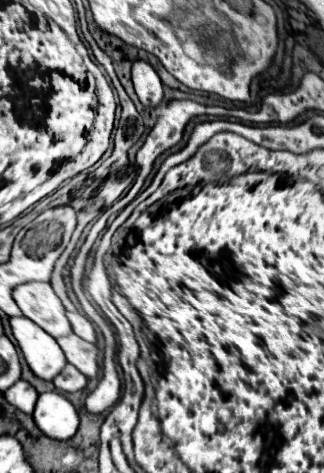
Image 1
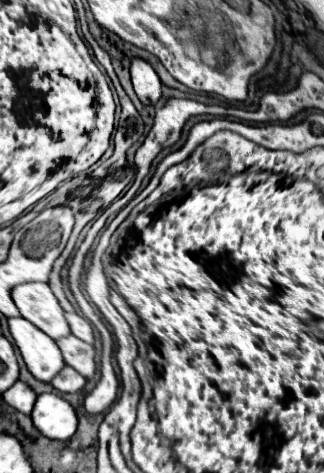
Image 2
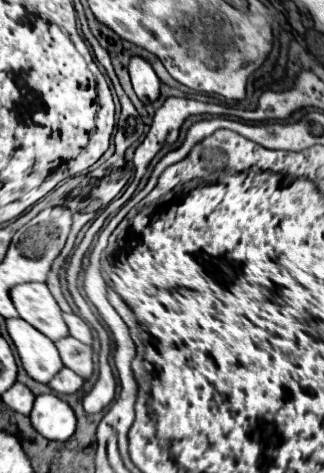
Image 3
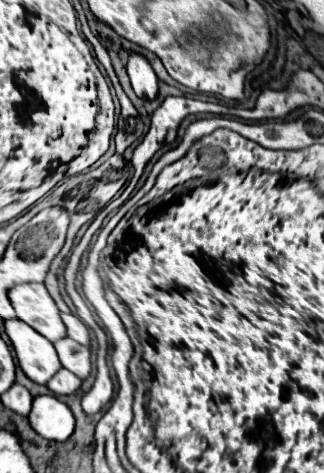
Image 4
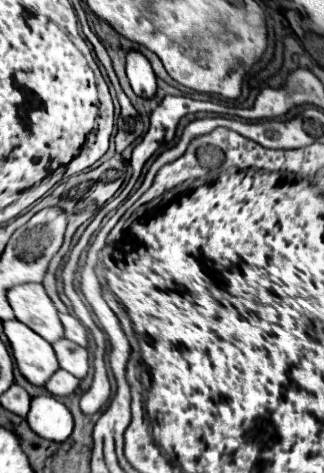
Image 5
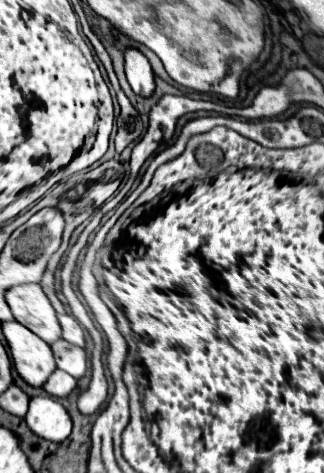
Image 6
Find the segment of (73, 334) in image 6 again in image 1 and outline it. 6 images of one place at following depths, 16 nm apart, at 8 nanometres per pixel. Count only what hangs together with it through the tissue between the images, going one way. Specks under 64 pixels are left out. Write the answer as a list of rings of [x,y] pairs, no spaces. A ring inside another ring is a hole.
[[[68,312],[68,318],[70,318],[70,324],[72,324],[72,330],[80,338],[86,338],[90,342],[96,340],[96,326],[82,312]]]

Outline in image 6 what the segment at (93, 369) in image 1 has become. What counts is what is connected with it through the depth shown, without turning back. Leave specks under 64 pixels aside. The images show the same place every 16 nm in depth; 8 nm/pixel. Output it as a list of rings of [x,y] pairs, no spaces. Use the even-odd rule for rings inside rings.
[[[58,340],[52,344],[52,350],[56,352],[56,362],[58,362],[60,370],[68,370],[76,378],[82,378],[88,372],[90,360],[88,360],[88,352],[84,348],[68,344],[66,340]]]

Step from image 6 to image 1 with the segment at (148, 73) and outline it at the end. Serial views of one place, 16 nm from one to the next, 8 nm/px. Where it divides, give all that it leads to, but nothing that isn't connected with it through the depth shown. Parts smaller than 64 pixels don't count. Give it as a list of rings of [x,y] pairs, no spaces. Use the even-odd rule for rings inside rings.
[[[136,60],[132,66],[132,82],[134,82],[134,88],[136,88],[140,102],[146,108],[156,108],[162,102],[162,98],[164,98],[162,82],[150,64]]]

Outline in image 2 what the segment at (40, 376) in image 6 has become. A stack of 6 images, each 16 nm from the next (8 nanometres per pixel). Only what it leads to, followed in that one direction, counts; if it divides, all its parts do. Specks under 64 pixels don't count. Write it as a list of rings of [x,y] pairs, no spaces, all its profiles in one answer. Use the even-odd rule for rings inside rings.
[[[14,316],[8,318],[8,322],[12,326],[10,332],[14,342],[32,376],[42,382],[50,382],[66,366],[58,344],[26,318],[20,320],[20,316]]]

